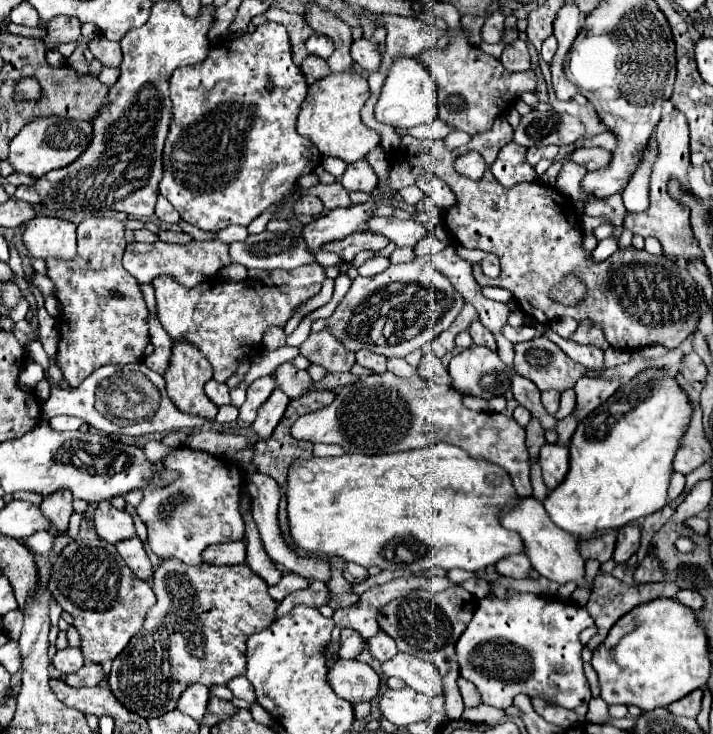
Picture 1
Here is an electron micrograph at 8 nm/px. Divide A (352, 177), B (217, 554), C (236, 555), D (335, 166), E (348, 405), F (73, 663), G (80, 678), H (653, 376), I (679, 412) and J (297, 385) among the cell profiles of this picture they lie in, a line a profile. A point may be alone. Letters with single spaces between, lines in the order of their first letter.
A
B C
D
E
F
G
H I
J

